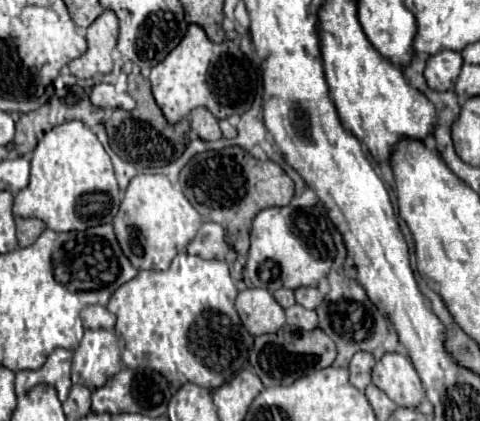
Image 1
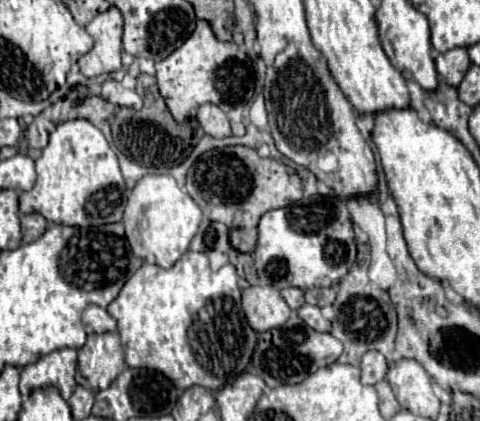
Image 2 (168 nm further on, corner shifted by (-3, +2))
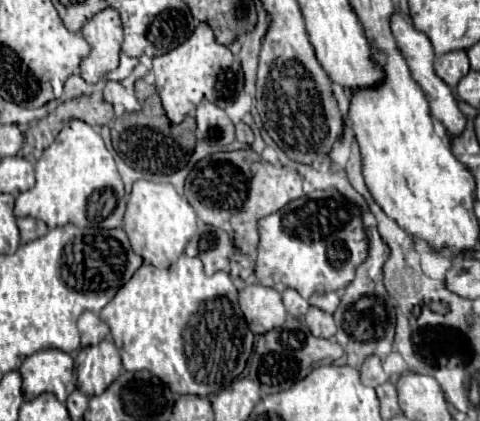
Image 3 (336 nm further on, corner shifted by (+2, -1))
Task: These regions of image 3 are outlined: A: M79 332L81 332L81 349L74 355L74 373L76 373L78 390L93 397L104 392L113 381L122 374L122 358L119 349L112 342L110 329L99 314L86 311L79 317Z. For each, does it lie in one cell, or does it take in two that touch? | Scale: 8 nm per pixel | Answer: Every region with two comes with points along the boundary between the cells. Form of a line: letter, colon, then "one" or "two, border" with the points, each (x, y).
A: two, border (110, 338), (105, 338), (95, 344), (82, 347)

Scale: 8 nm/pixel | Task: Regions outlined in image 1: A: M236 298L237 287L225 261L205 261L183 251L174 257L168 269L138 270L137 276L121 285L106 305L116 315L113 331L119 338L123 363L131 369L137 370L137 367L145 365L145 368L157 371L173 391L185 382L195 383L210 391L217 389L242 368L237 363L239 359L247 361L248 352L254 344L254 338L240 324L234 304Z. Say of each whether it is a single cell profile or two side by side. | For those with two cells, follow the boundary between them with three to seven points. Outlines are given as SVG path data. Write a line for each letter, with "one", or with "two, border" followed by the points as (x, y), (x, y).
A: one

